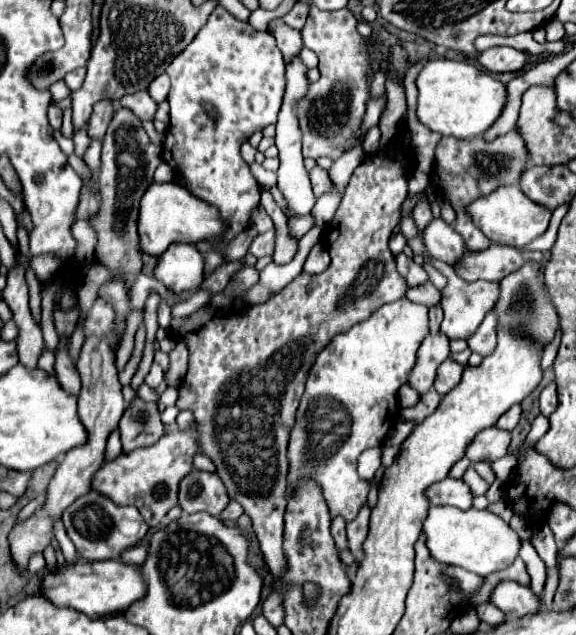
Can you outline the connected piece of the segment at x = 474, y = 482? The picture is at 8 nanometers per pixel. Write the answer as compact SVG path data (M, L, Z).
M474 464L468 466L468 470L464 472L464 478L462 478L462 480L470 486L470 490L472 490L474 496L482 496L482 494L488 490L488 484L486 484L484 478L474 470Z

